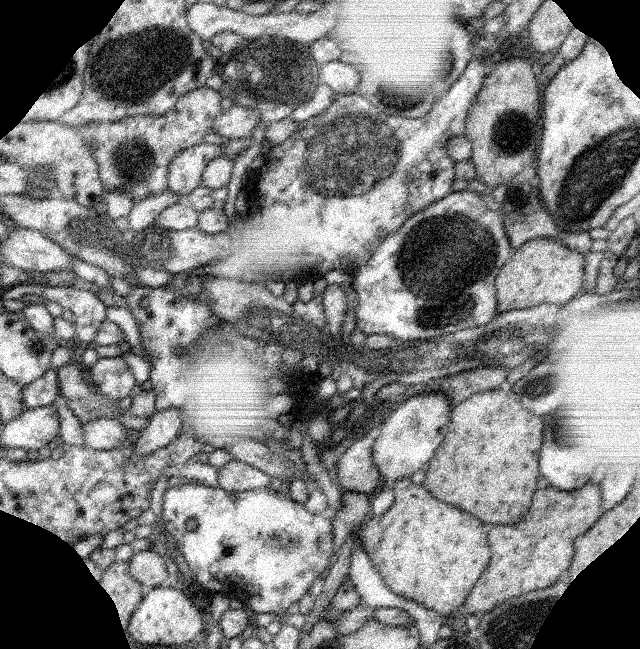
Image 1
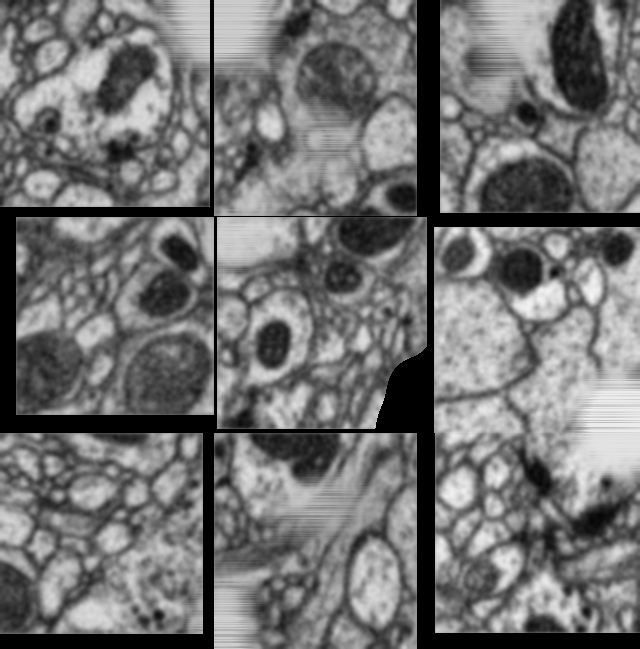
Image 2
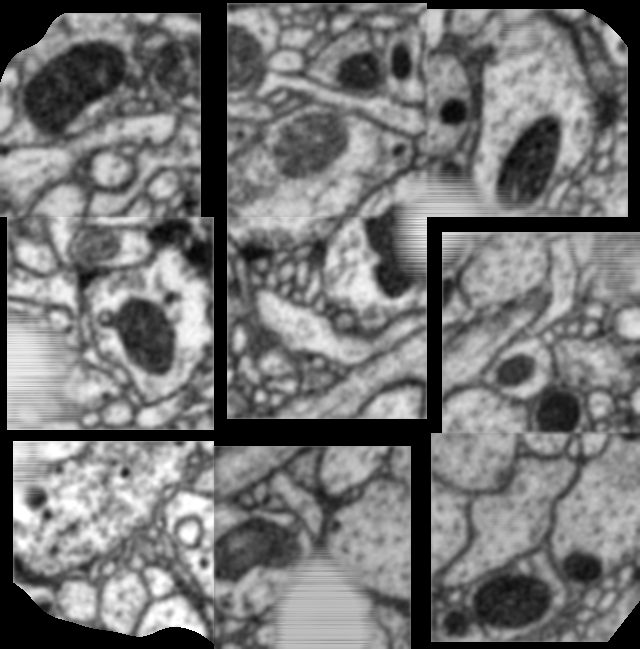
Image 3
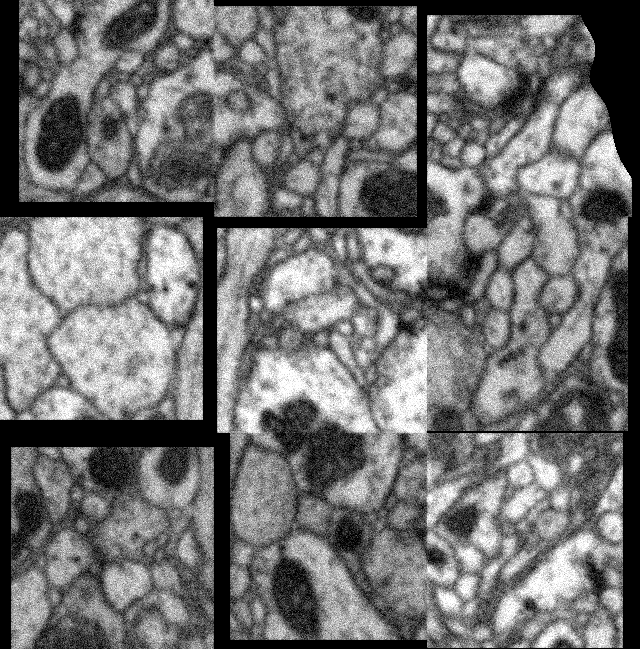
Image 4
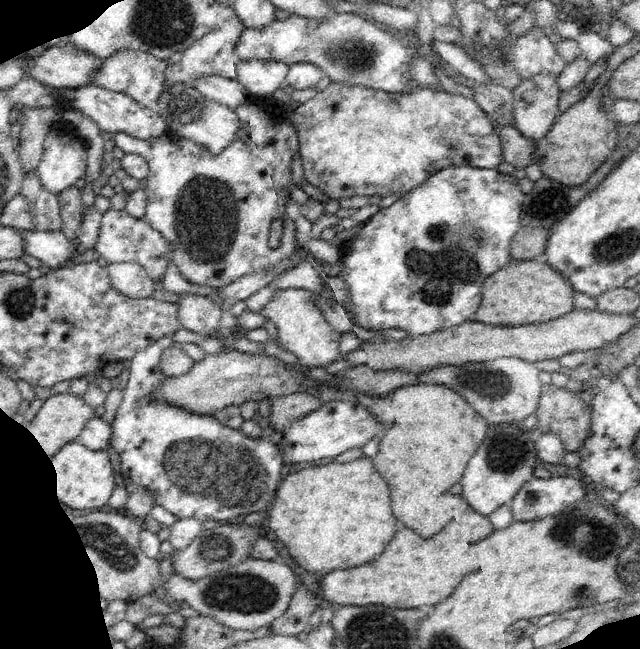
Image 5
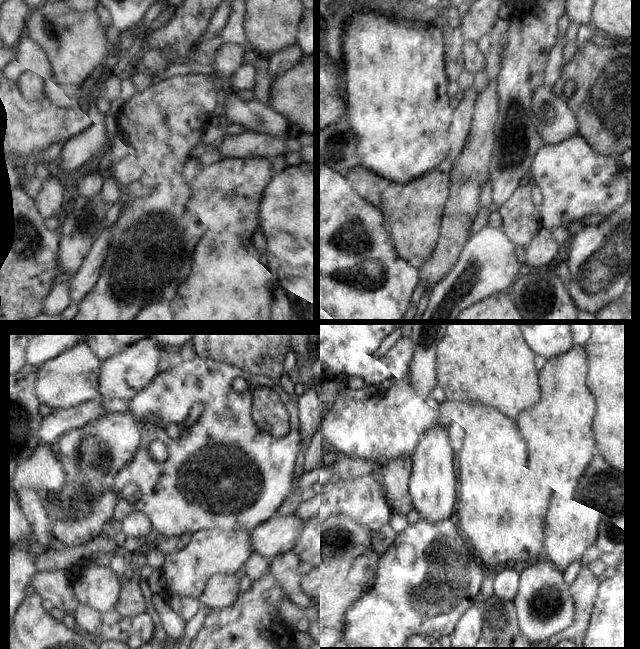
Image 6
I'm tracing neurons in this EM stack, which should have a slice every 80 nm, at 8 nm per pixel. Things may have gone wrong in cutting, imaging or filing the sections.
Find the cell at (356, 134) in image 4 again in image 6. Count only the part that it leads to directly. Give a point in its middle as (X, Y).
(219, 591)

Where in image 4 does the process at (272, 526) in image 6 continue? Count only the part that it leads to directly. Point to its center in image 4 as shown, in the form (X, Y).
(305, 178)

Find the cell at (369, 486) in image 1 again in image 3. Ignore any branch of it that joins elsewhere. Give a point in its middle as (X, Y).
(303, 468)

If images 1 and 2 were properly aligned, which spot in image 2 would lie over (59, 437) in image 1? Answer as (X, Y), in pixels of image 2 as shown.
(90, 562)

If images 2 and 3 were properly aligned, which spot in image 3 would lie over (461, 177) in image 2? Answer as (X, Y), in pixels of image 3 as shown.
(381, 187)

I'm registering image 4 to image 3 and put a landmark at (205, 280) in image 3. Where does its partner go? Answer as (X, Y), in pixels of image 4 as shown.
(417, 283)

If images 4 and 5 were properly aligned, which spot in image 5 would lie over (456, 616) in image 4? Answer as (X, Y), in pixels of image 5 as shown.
(594, 51)

